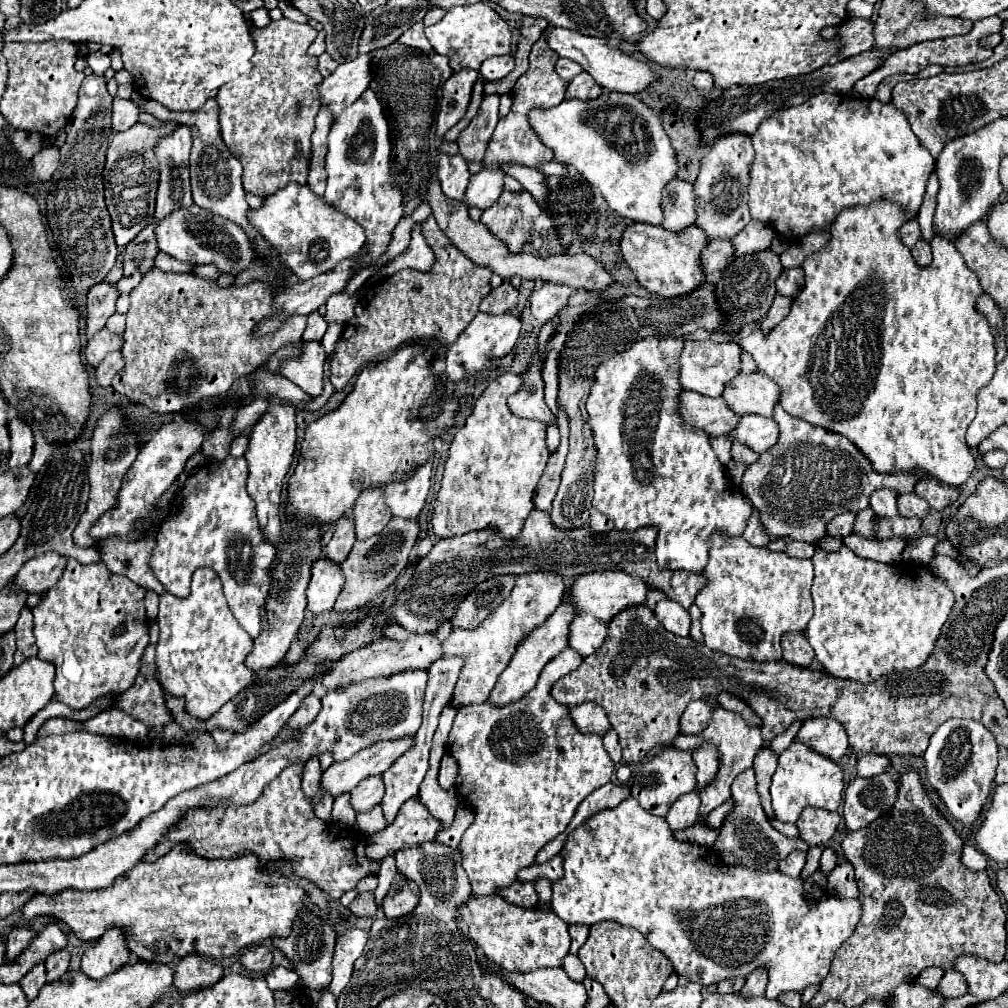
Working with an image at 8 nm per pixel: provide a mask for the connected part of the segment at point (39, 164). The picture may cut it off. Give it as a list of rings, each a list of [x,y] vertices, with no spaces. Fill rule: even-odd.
[[[47,147],[43,151],[39,151],[33,159],[31,159],[31,165],[37,173],[39,179],[43,181],[49,181],[59,165],[59,149],[57,147]]]

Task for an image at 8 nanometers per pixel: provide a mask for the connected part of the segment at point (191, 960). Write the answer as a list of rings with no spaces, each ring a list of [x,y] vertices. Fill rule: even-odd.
[[[187,955],[179,961],[173,977],[173,985],[187,993],[195,989],[213,987],[223,977],[223,969],[215,963],[205,961],[201,955]]]

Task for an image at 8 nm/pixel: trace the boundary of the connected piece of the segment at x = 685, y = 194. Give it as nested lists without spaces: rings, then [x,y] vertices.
[[[675,179],[665,189],[661,207],[665,211],[665,223],[663,227],[673,233],[681,233],[683,229],[695,225],[697,213],[695,213],[695,191],[691,183]]]

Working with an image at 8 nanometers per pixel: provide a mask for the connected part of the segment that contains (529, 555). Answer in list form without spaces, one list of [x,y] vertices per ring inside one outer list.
[[[535,509],[523,527],[521,539],[513,543],[503,543],[505,539],[497,539],[495,531],[473,531],[453,537],[451,541],[435,543],[433,551],[429,551],[429,555],[417,563],[411,579],[401,589],[397,589],[395,601],[389,605],[387,613],[411,633],[435,631],[443,621],[453,617],[453,611],[461,599],[465,599],[465,595],[477,583],[495,575],[521,575],[539,569],[559,573],[567,581],[593,571],[627,571],[629,575],[643,577],[669,599],[689,609],[695,603],[697,593],[707,585],[707,577],[701,573],[659,569],[653,551],[655,537],[655,527],[643,527],[637,531],[613,529],[603,535],[591,533],[587,527],[577,531],[557,531],[553,523],[549,523],[547,511]]]

